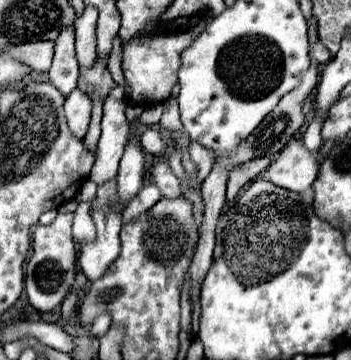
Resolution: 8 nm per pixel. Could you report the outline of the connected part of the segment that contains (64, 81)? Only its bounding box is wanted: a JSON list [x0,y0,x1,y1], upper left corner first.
[48,26,78,96]

